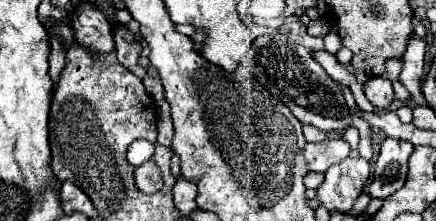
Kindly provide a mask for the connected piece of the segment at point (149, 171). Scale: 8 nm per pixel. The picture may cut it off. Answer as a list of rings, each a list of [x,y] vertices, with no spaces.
[[[151,160],[135,168],[135,182],[137,182],[137,188],[145,194],[158,192],[163,186],[160,169]]]

